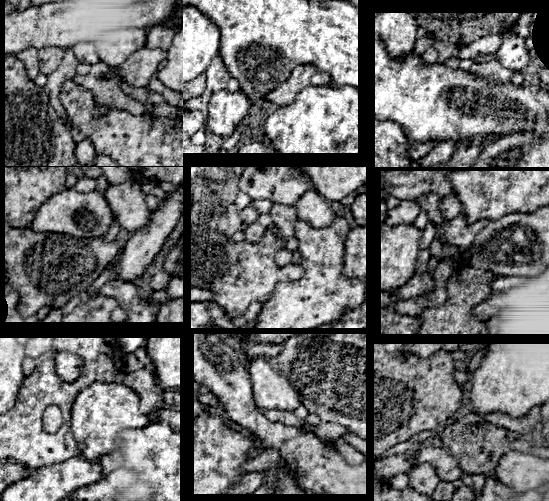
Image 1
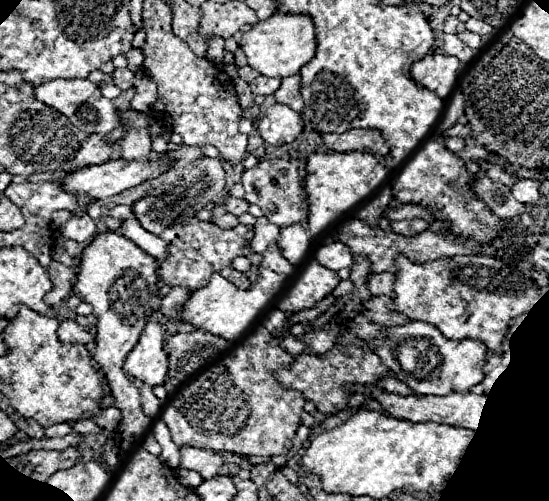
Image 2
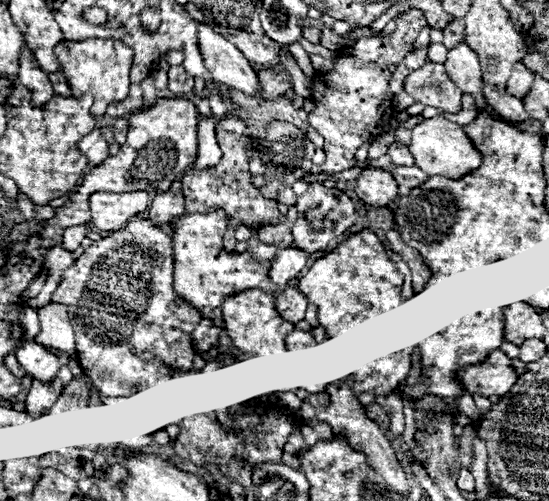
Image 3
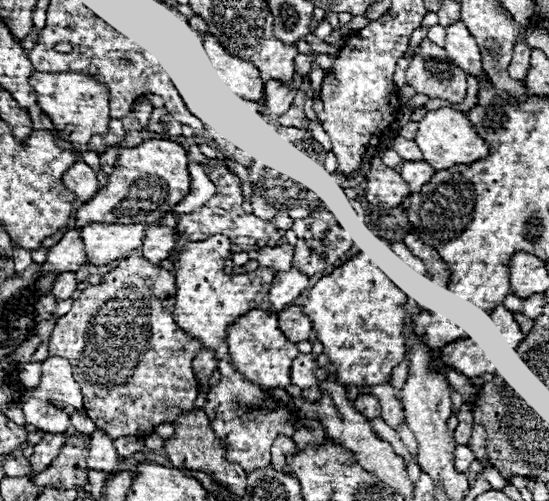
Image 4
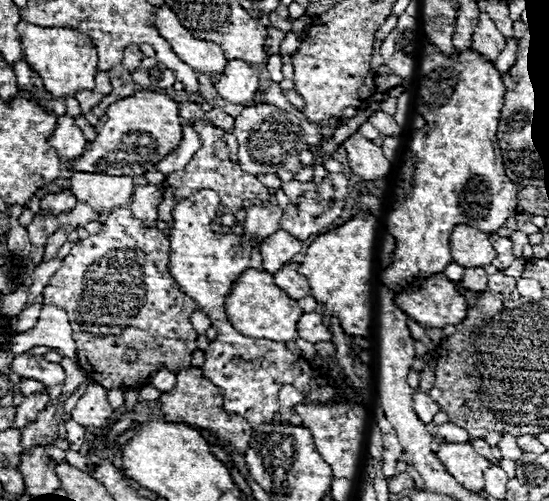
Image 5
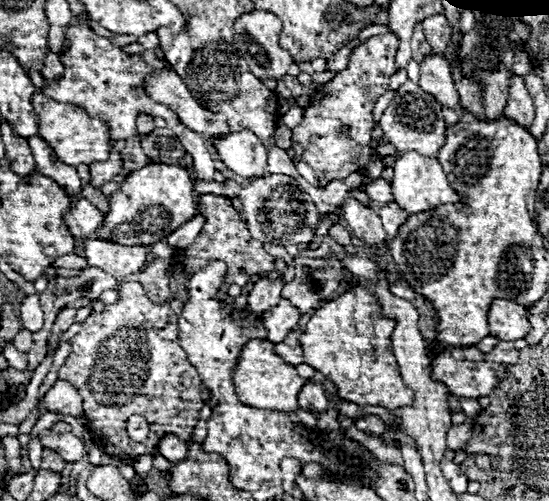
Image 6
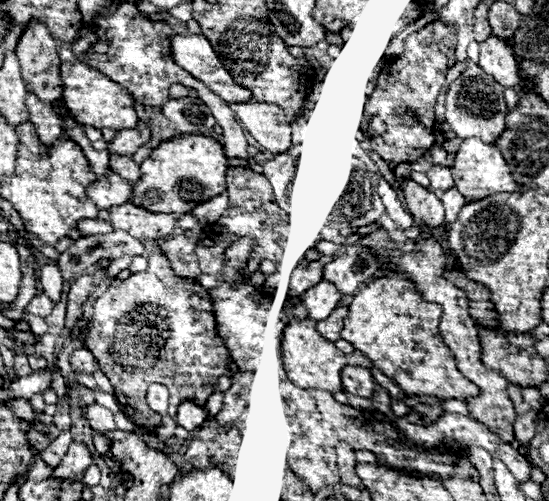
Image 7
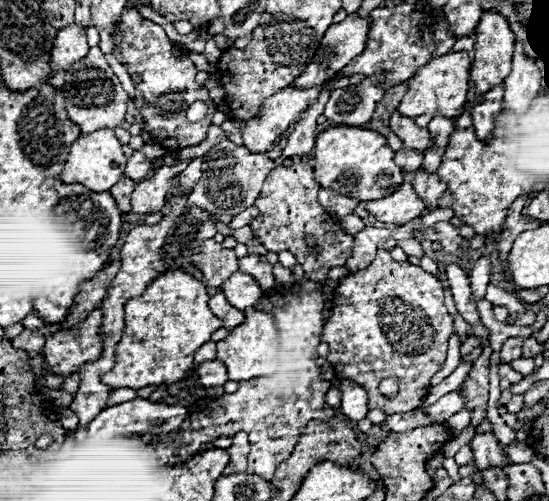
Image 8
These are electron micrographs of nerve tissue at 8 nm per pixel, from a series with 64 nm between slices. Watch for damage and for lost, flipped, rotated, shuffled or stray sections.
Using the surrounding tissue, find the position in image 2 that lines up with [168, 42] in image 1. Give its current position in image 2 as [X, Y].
[268, 12]

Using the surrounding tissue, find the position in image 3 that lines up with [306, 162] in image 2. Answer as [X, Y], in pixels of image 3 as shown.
[362, 228]

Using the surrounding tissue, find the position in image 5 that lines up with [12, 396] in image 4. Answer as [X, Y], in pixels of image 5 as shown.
[4, 345]

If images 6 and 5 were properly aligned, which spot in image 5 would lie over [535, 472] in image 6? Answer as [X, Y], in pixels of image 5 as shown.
[506, 399]

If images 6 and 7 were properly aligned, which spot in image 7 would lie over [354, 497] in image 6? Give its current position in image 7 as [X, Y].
[414, 485]

